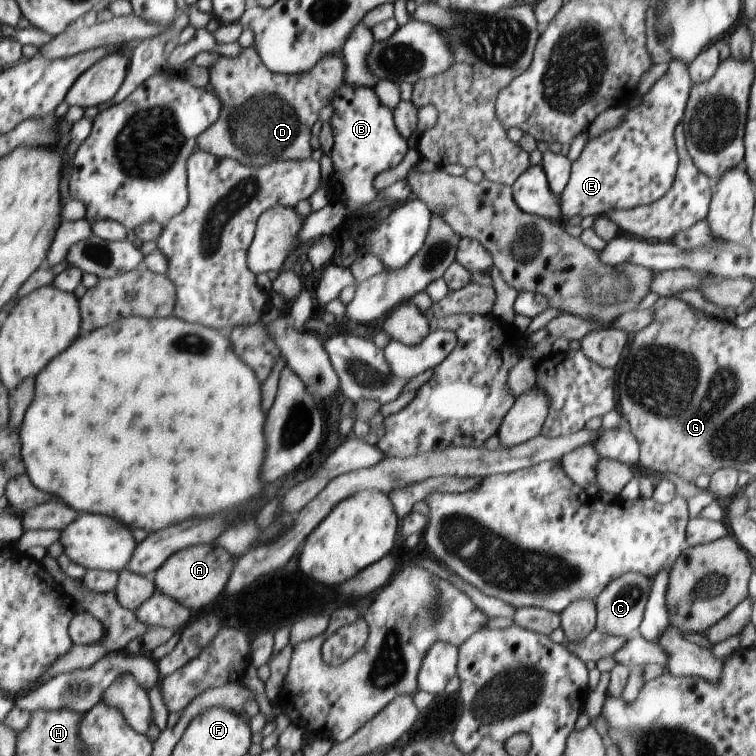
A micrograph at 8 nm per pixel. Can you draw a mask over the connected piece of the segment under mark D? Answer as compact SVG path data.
M253 44L248 47L239 48L239 54L237 56L225 56L219 55L216 62L208 68L209 70L209 82L213 86L215 96L218 96L219 100L223 100L223 116L218 116L217 122L208 128L198 138L198 149L205 150L205 152L211 152L217 157L233 158L233 160L241 161L242 164L249 164L250 166L263 166L263 164L269 164L270 162L279 162L279 160L301 160L301 158L310 158L311 148L309 148L309 128L311 124L317 120L319 116L319 110L333 98L335 92L341 86L341 80L345 79L346 74L346 62L339 54L331 54L322 58L321 62L317 66L311 68L310 71L303 72L303 74L291 74L282 75L279 73L273 73L266 65L262 63L262 59L258 56L258 52L253 48Z

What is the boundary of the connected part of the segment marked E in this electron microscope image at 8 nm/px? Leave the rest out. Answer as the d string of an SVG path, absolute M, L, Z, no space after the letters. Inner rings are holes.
M669 60L666 72L652 84L642 102L628 108L619 126L585 142L578 157L570 162L567 184L558 197L562 220L571 216L595 218L614 210L647 206L670 190L678 168L674 130L683 116L691 82L689 67L681 60Z

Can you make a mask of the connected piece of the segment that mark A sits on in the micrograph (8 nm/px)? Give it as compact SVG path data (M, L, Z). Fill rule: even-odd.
M207 543L185 548L176 552L152 576L157 591L163 592L179 601L192 612L199 612L215 602L215 598L226 588L227 576L231 572L231 556L219 544Z

